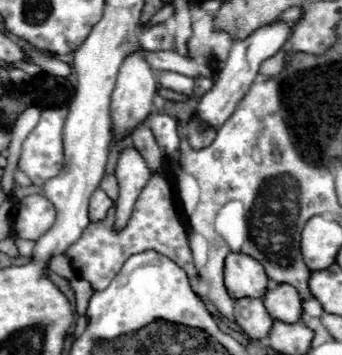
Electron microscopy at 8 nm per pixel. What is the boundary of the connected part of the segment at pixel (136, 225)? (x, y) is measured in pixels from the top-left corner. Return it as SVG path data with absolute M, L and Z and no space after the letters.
M152 174L150 182L144 186L144 190L134 206L134 214L132 214L128 226L122 232L114 232L112 222L114 222L114 208L112 208L112 214L108 214L108 218L104 222L92 222L88 226L88 230L82 234L82 238L76 244L72 244L66 252L72 266L78 268L76 274L86 278L94 290L104 290L112 282L112 278L120 272L122 264L132 254L138 254L144 250L156 250L156 252L168 256L170 260L174 260L188 274L190 284L196 290L198 276L196 276L196 270L192 264L188 236L176 216L170 184L162 174Z

